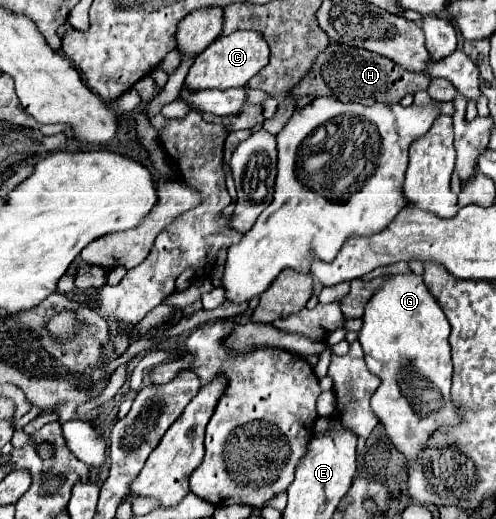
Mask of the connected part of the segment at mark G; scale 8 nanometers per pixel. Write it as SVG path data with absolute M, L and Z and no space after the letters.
M412 271L384 281L366 303L358 341L364 349L368 371L382 381L372 395L372 411L380 417L380 423L406 457L406 463L418 457L436 429L460 423L450 399L452 359L448 335L450 323L444 311L438 307L422 275Z

